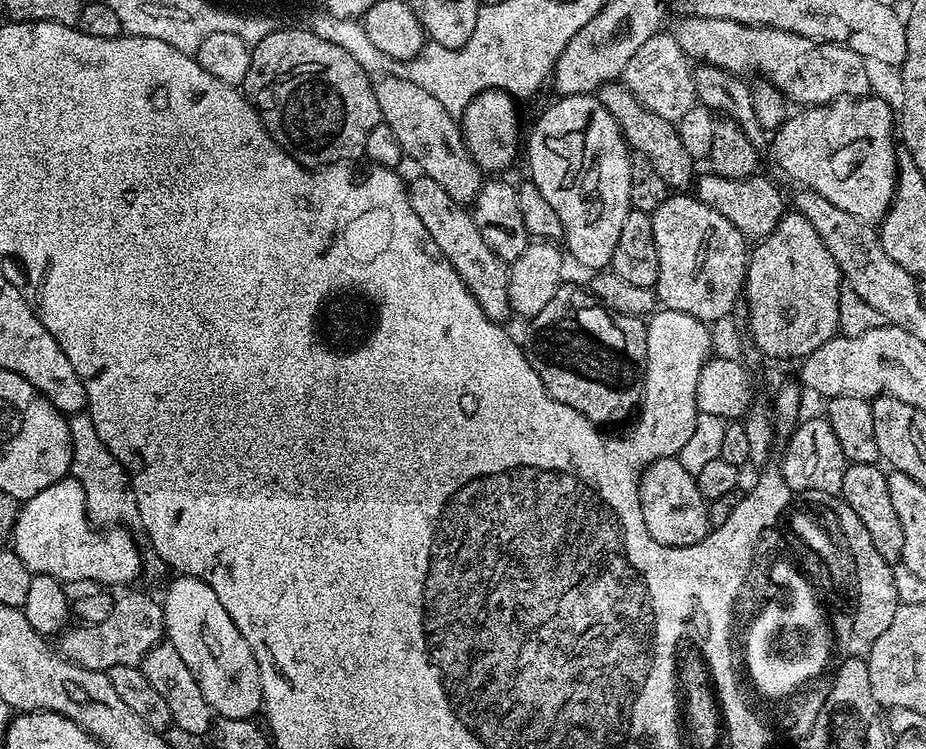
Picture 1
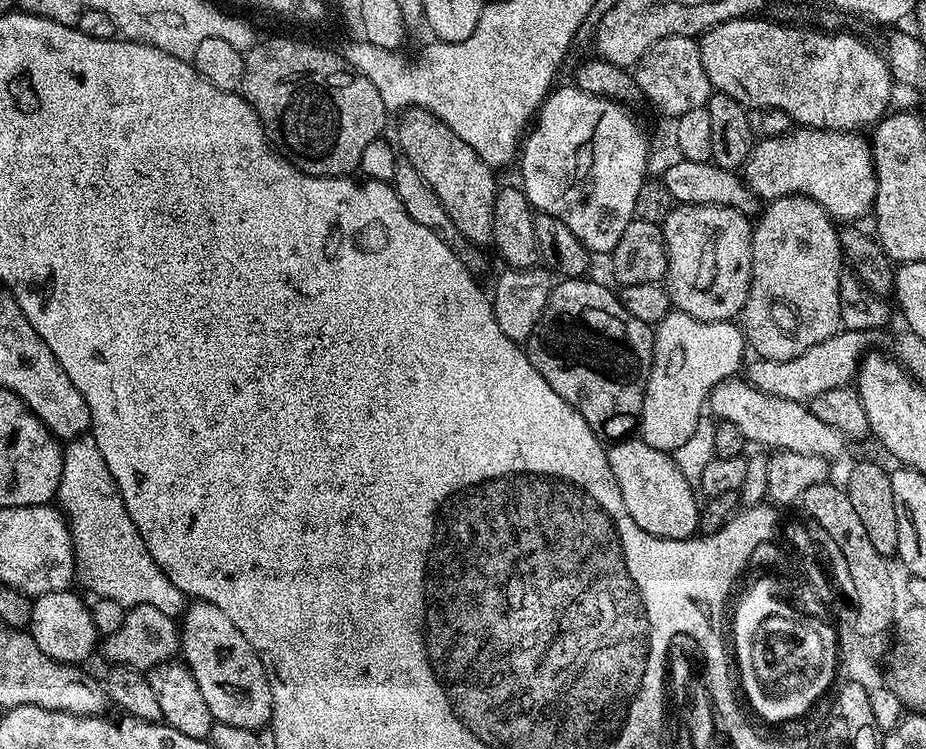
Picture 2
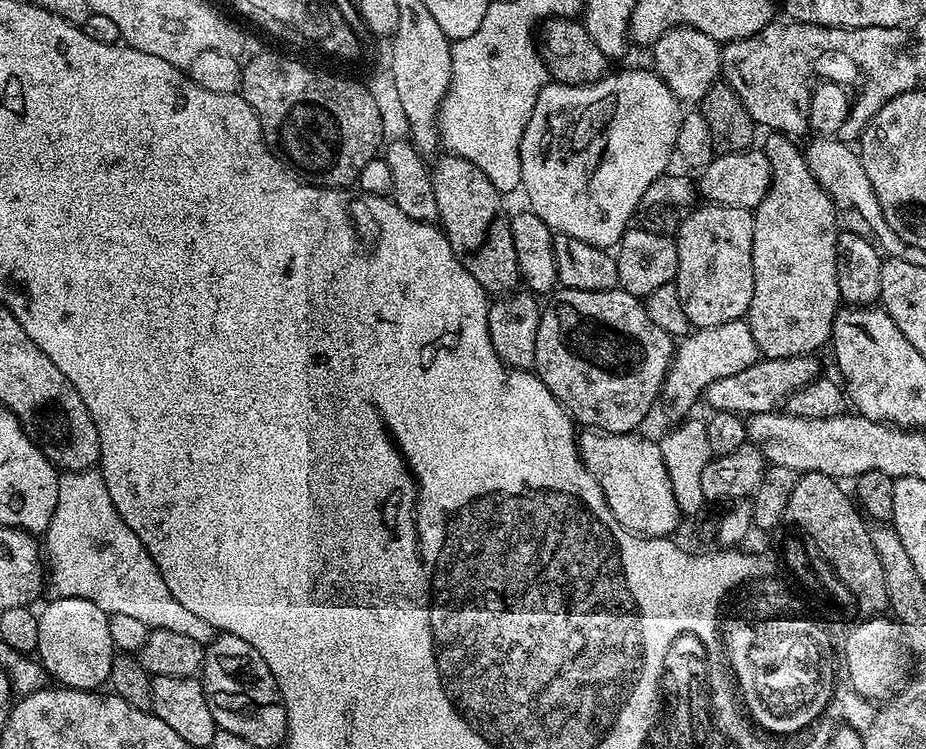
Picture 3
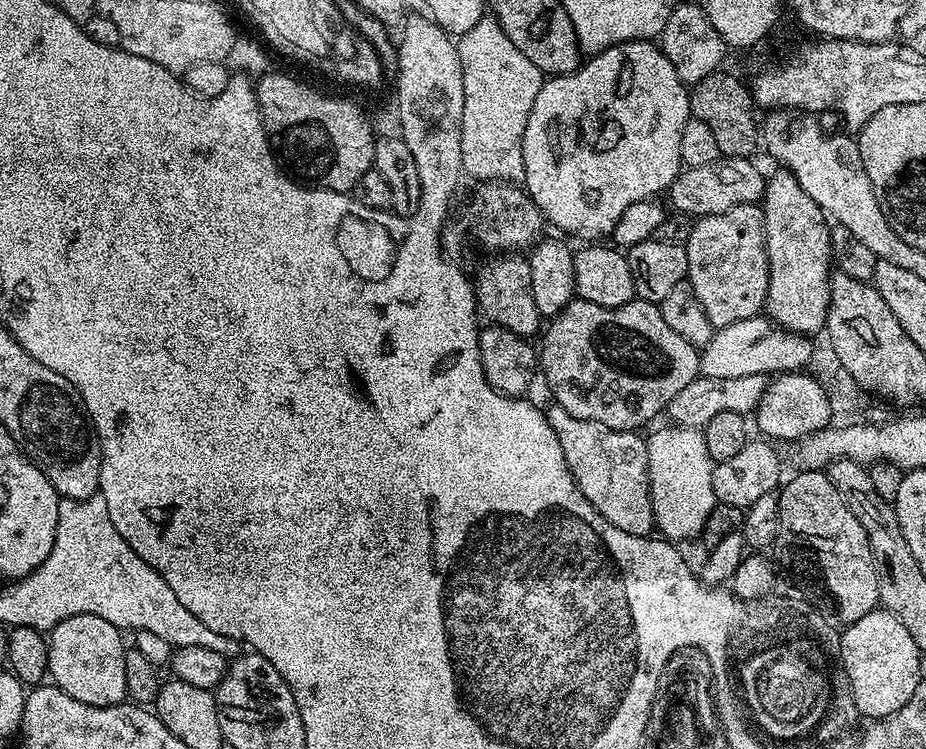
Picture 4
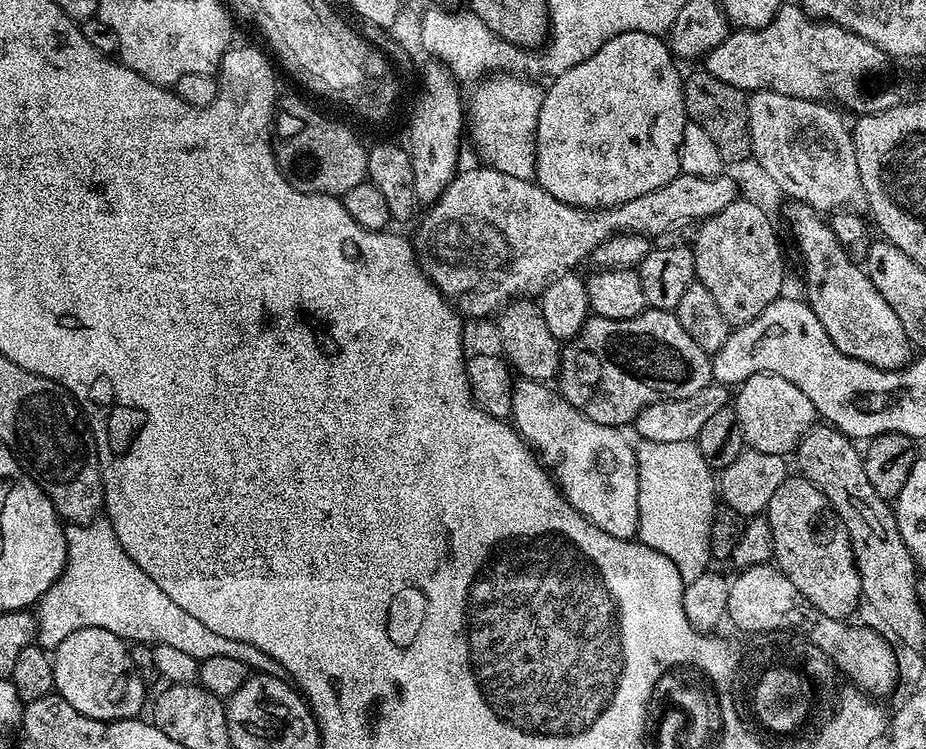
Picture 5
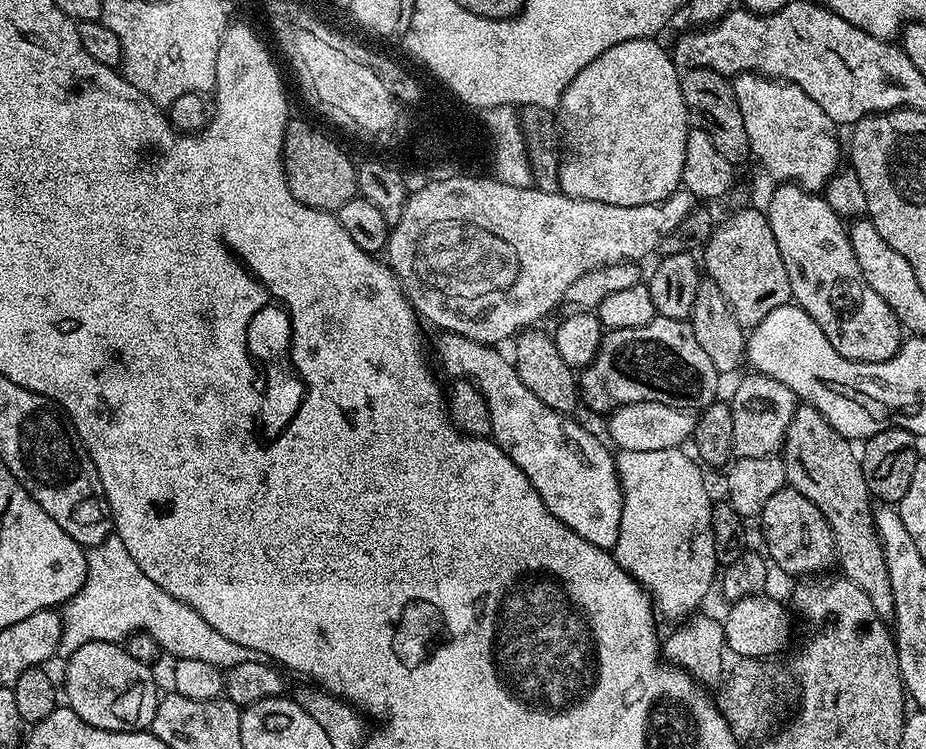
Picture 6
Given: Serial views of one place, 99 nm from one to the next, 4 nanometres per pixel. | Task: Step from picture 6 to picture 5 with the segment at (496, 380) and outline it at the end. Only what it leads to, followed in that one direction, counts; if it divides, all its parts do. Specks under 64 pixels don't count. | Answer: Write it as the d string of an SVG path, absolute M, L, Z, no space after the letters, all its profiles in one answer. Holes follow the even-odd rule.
M517 379L512 385L512 414L510 423L513 428L520 434L520 439L537 453L545 468L554 477L556 487L559 488L561 496L568 501L568 504L578 510L578 514L582 514L582 518L586 518L594 526L598 526L598 530L604 530L606 534L610 534L614 538L622 538L623 540L631 540L636 536L638 528L638 462L636 461L636 449L623 436L619 427L610 424L599 424L590 418L586 418L586 414L582 414L574 406L570 406L570 402L566 402L566 398L560 395L555 387L549 386L547 383L539 380Z

